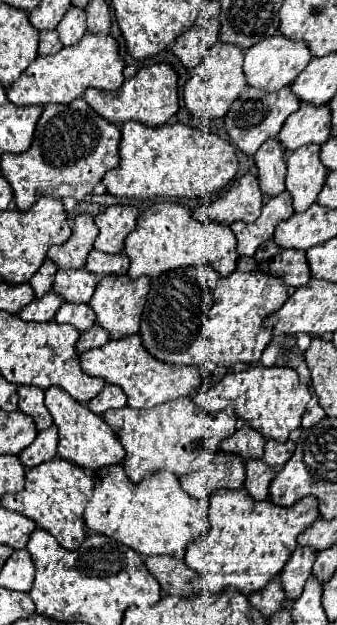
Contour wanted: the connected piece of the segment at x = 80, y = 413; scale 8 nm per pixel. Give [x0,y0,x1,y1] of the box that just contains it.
[45,387,125,471]

